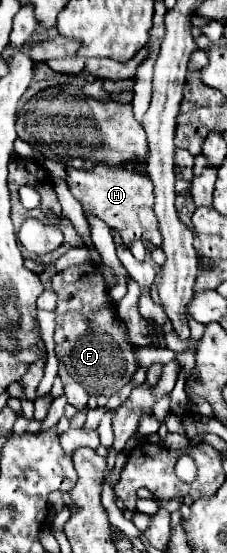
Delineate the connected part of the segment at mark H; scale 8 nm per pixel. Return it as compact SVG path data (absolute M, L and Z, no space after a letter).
M98 163L92 169L66 169L66 183L70 193L82 203L84 215L94 215L102 219L110 229L116 229L122 243L128 247L132 241L148 241L154 247L162 245L162 235L158 231L158 221L154 215L154 193L152 183L146 175L138 171L130 171L124 167L110 167L106 163Z

